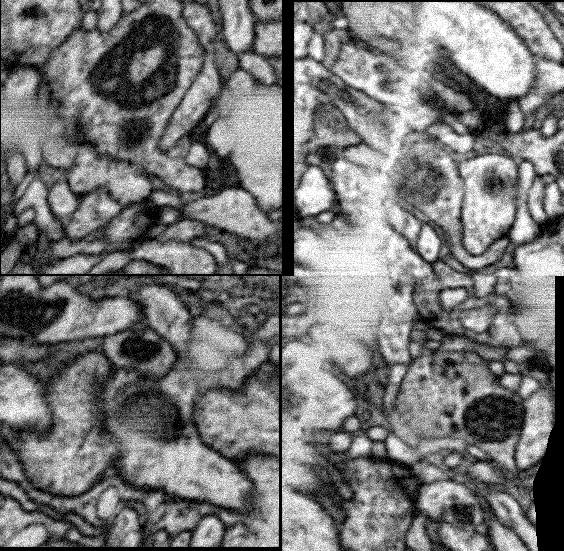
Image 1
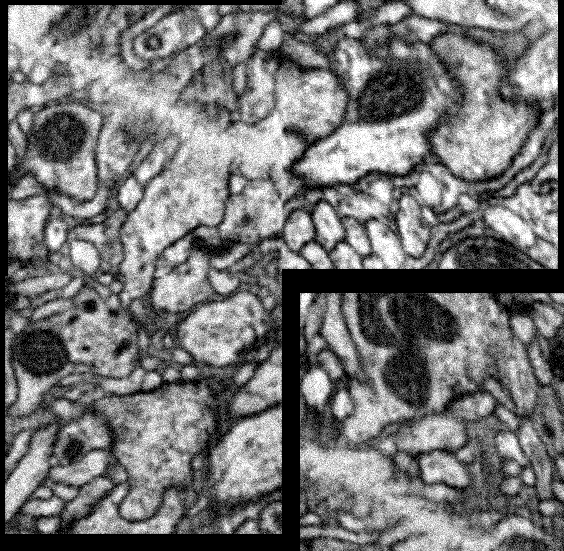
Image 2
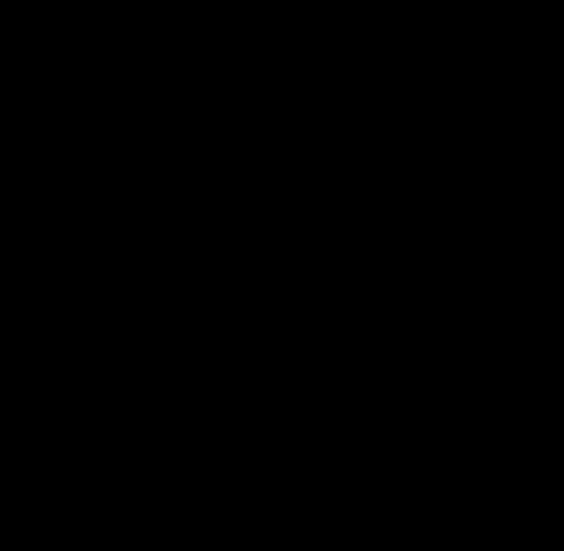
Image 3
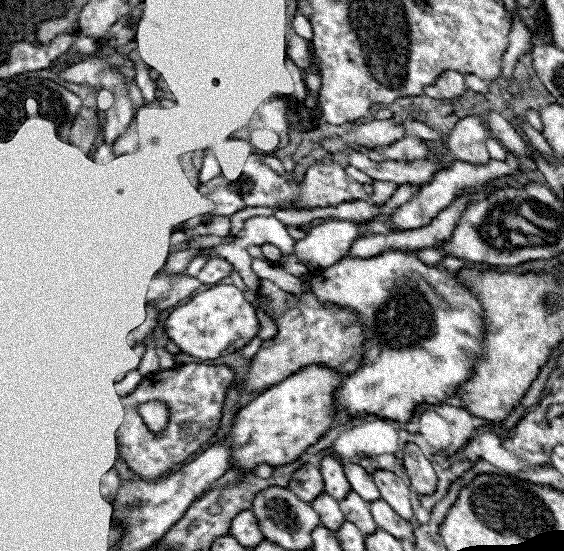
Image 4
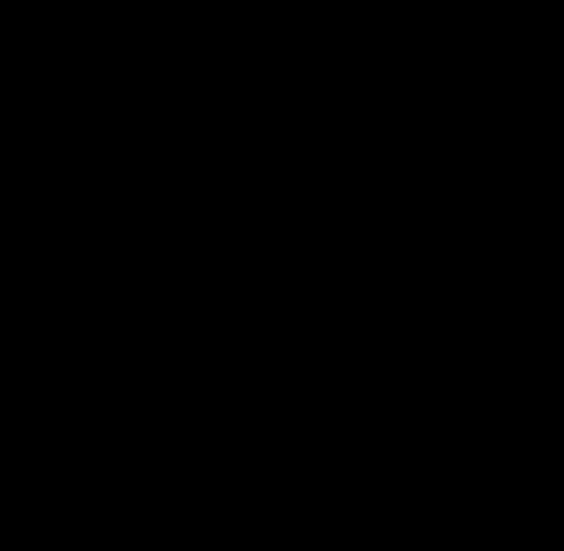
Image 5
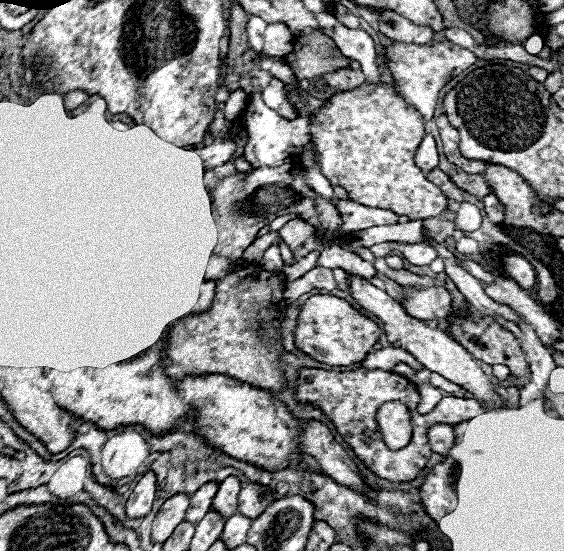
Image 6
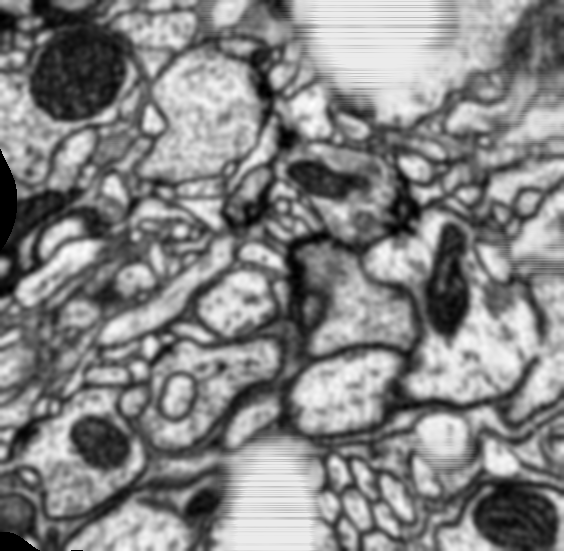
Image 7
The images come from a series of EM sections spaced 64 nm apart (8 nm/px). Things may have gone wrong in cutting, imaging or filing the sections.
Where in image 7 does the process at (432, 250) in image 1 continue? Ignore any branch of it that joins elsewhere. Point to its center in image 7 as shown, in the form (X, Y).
(153, 124)

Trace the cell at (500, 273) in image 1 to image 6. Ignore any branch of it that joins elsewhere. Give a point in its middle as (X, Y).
(494, 211)

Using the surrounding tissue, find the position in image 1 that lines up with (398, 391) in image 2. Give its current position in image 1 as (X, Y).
(142, 142)

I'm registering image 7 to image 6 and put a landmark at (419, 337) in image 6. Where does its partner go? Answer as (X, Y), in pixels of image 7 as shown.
(152, 307)

